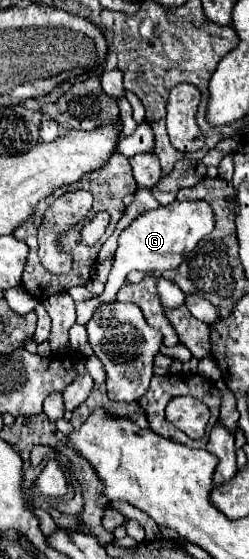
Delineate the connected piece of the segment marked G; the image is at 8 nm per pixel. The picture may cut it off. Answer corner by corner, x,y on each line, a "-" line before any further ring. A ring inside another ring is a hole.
175,200
169,206
159,206
157,210
135,218
119,236
115,264
108,275
103,294
97,298
89,298
87,302
83,300
83,302
75,304
77,306
77,322
87,324
99,306
113,302
115,294
123,286
129,272
133,272
133,270
165,272
165,270
177,268
185,260
187,252
191,252
203,236
211,234
213,228
215,228
213,208
205,200
187,200
187,202

